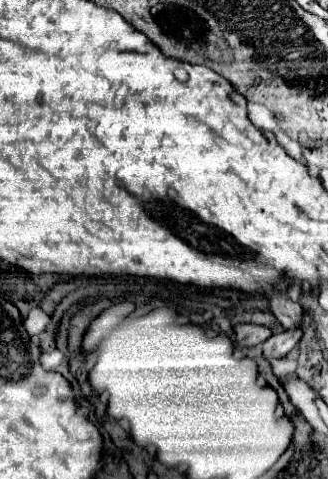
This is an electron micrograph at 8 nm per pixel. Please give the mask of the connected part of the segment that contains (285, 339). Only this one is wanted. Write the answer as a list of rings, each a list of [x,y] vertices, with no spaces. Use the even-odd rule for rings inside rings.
[[[283,331],[279,335],[271,335],[263,343],[263,357],[265,359],[281,359],[285,357],[301,339],[303,331]]]

